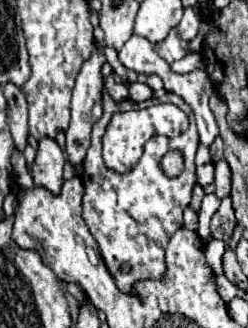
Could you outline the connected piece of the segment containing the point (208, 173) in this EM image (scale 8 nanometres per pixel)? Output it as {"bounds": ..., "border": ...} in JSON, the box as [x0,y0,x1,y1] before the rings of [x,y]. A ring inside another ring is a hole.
{"bounds":[196,162,214,186],"border":[[[208,162],[204,166],[198,166],[196,168],[196,176],[198,176],[198,184],[200,186],[206,186],[206,184],[212,184],[214,182],[214,166]]]}

